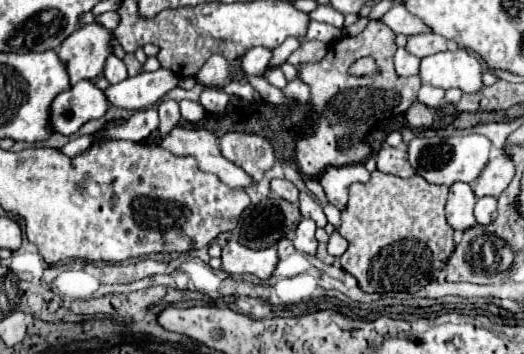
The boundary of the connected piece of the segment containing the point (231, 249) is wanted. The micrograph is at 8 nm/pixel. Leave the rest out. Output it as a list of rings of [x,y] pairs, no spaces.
[[[230,240],[222,248],[222,270],[226,270],[228,274],[252,274],[260,280],[268,280],[276,264],[278,256],[274,246],[252,250],[236,240]]]

